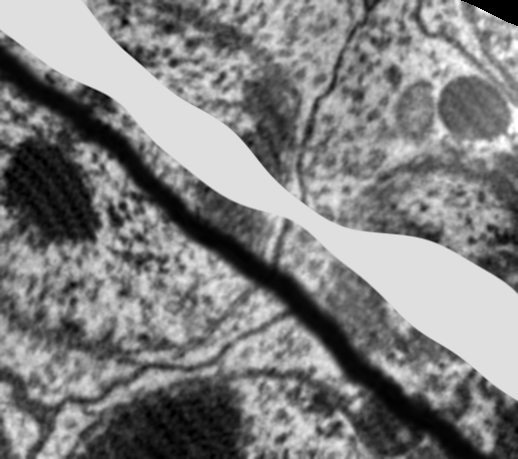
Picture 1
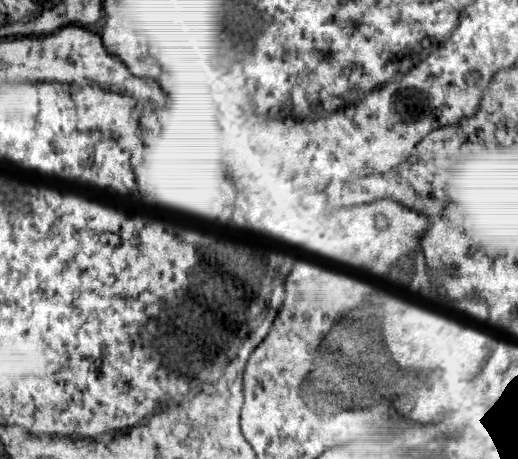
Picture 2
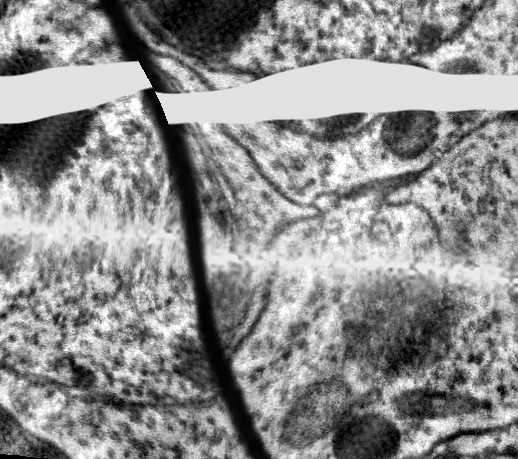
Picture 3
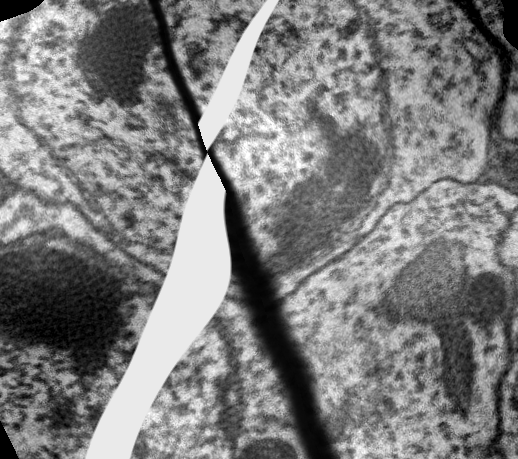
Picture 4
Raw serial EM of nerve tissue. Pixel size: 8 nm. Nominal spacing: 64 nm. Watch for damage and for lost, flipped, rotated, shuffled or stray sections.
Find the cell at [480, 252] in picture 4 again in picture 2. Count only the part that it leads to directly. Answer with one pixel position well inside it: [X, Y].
[315, 382]

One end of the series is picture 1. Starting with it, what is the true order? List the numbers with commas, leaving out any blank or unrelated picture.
1, 3, 4, 2

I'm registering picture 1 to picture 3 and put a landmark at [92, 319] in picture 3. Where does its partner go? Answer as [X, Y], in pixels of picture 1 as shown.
[115, 109]

